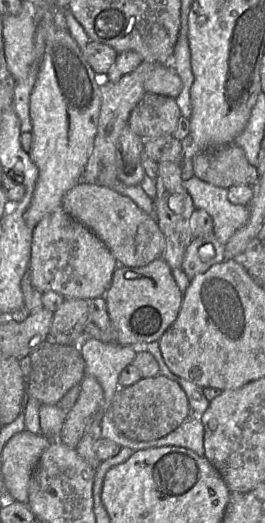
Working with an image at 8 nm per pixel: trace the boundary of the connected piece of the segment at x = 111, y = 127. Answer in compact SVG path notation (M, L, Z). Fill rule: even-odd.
M142 60L134 71L123 76L118 81L113 82L106 78L106 80L101 82L102 84L99 86L101 111L93 150L85 171L82 174L83 183L97 184L110 188L118 178L116 166L116 145L118 138L123 129L128 126L128 120L132 110L146 93L144 90L144 82L157 64L161 63Z

